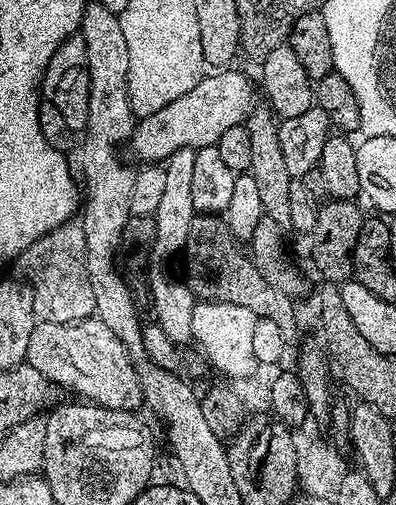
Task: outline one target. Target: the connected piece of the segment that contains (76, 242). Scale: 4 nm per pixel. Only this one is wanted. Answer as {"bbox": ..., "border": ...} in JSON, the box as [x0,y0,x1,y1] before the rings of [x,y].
{"bbox":[18,222,95,324],"border":[[[79,222],[62,224],[42,234],[20,255],[18,267],[32,291],[32,313],[37,321],[76,324],[95,313],[94,290],[86,274],[86,234]]]}

